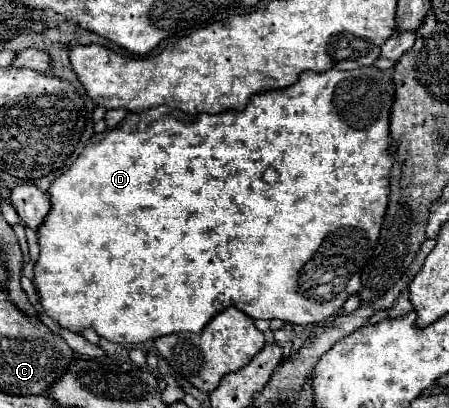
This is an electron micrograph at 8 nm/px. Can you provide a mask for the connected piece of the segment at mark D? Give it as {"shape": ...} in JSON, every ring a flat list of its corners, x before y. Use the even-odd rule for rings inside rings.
{"shape":[[365,67,365,69,353,69,353,71,323,71,323,73,315,73,315,71,303,71,297,79,297,83,293,83,291,87,285,89,271,89,271,91,261,91,255,93,247,107,243,111,223,111,219,115,209,115,209,113,197,113,197,115,189,115,171,107,153,107,149,111,143,113,127,113,125,119,113,127,107,129,99,135,95,135,87,147,83,149,83,153,79,155,79,159,61,175,57,177,51,187,49,187,49,197,51,197,51,211,47,213,45,221,41,223,41,227,37,229,37,237,39,237,39,261,35,263,35,277,33,277,33,285,37,289,39,301,45,309,45,313,55,319,61,327,73,331,73,333,83,333,85,329,95,329,95,333,107,341,113,343,145,343,151,339,157,339,161,335,171,335,171,333,179,333,179,331,193,331,199,333,201,329,205,329,205,325,223,309,227,309,229,305,235,305,237,309,241,309,243,313,247,313,253,319,281,319,285,323,293,323,293,325,309,325,309,323,321,323,329,317,333,317,343,303,347,301,349,295,353,295,355,291,359,291,361,287,361,273,365,263,369,261,369,257,373,255,373,247,379,239,379,231,381,231,381,219,385,215,385,207,387,207,387,195,389,195,389,169,391,169,391,159,389,159,389,107,393,103,393,81,391,81,391,71,379,71,377,67]]}

